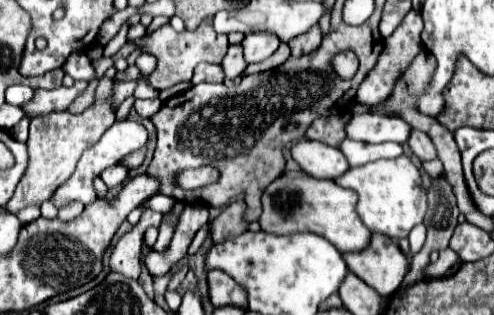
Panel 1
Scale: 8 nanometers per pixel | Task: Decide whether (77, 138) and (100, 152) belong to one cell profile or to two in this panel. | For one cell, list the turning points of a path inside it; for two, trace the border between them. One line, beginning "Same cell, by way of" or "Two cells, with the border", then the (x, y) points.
Two cells, with the border (57, 190), (61, 183), (66, 182), (74, 173), (84, 152), (89, 147), (94, 146), (102, 137), (102, 134), (112, 124), (115, 124), (115, 121)

